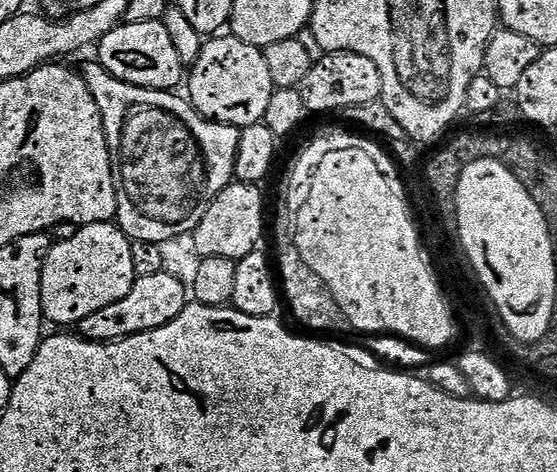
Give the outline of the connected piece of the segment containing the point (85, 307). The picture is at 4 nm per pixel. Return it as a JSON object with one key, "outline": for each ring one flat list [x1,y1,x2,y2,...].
{"outline":[[99,221,93,225,81,225,75,230,73,237,68,237,65,241,57,240,49,249,47,257,44,259,44,266,42,267,42,275,40,276,40,294,42,295,42,311,44,312,45,322,52,321,56,327,68,327,64,325,72,325,72,327,79,326,82,319,86,319,86,315,94,315,94,311,102,311,102,307,110,307,110,303,118,303,122,299,122,295,126,295,126,291,130,291,130,287,136,281,137,275,134,271,134,262,131,258,131,245,128,236,120,229,119,224,109,223,106,221]]}

